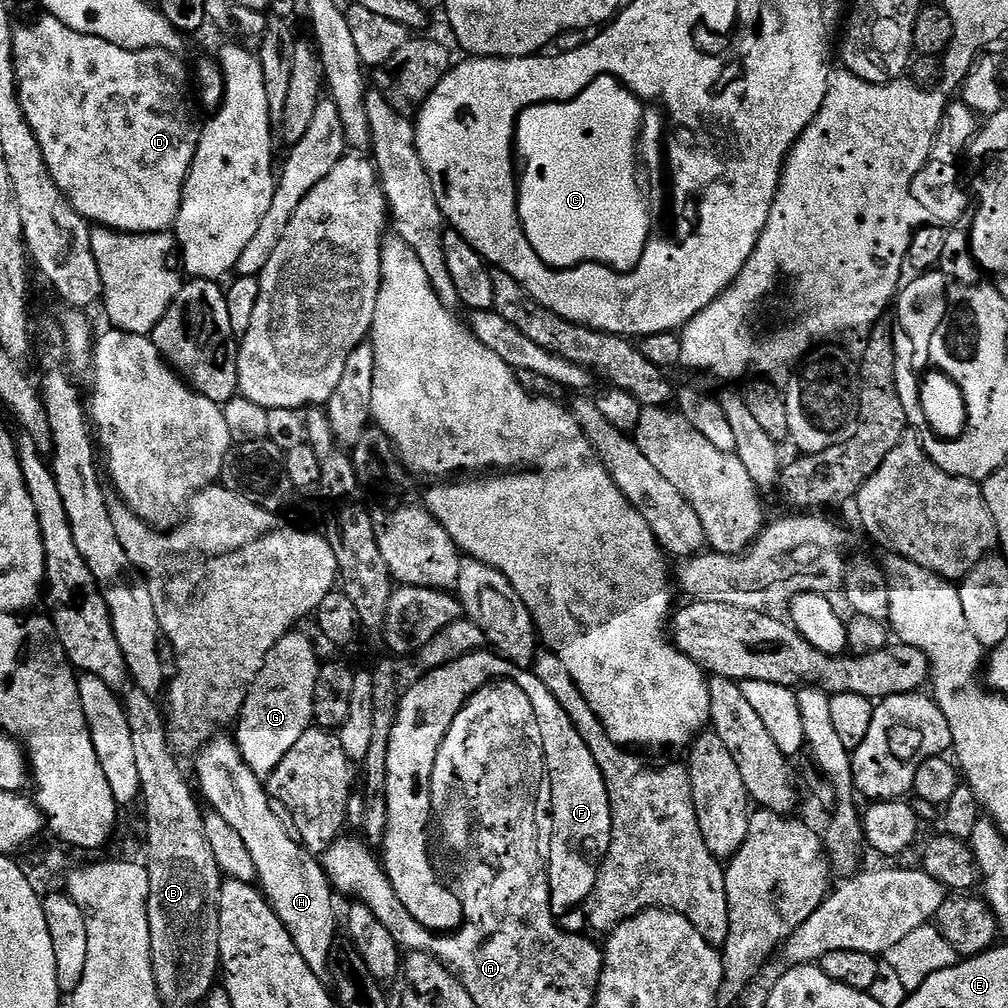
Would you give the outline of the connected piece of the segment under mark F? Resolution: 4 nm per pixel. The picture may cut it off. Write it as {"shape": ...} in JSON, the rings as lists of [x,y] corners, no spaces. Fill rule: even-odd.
{"shape":[[[520,670],[520,673],[516,676],[516,681],[514,681],[515,687],[519,689],[522,693],[524,700],[526,701],[527,707],[532,708],[532,712],[536,715],[536,728],[540,731],[540,748],[544,751],[544,768],[548,771],[548,784],[552,787],[552,841],[548,844],[548,854],[546,850],[546,868],[552,871],[552,904],[556,908],[572,908],[575,904],[583,905],[589,894],[594,890],[596,885],[596,873],[598,871],[597,865],[604,858],[604,853],[608,851],[610,846],[610,838],[612,837],[612,811],[610,810],[610,802],[608,801],[608,791],[606,790],[606,782],[600,776],[600,767],[596,765],[596,759],[590,754],[590,750],[586,746],[586,742],[582,738],[580,729],[574,726],[574,722],[570,717],[568,717],[569,709],[563,707],[556,701],[556,696],[535,676],[534,673],[528,672],[532,670]]]}

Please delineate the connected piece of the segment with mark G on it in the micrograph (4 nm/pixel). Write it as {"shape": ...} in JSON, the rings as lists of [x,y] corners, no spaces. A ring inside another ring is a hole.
{"shape":[[[257,675],[248,688],[235,725],[236,736],[234,735],[234,743],[244,757],[247,771],[257,778],[267,778],[276,769],[278,762],[282,762],[282,758],[290,754],[294,742],[302,738],[309,723],[307,720],[310,720],[309,713],[308,716],[304,713],[304,707],[307,709],[311,705],[314,687],[311,679],[279,684],[264,675]]]}

